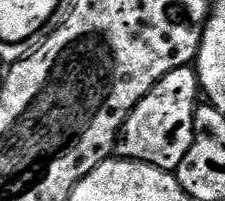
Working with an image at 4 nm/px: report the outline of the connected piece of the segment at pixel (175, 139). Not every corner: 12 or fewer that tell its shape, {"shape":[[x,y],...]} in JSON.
{"shape":[[169,71],[133,107],[118,156],[178,169],[193,147],[199,75]]}

